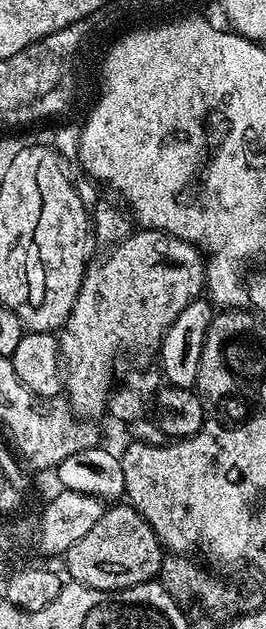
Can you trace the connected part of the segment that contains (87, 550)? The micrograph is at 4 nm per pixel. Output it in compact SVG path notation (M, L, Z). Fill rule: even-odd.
M116 503L105 508L102 519L98 519L98 523L94 523L94 527L78 539L78 543L68 548L62 561L68 568L67 576L75 584L110 593L159 578L165 556L165 550L150 523L146 523L146 519L142 519L142 515L138 515L131 505Z

